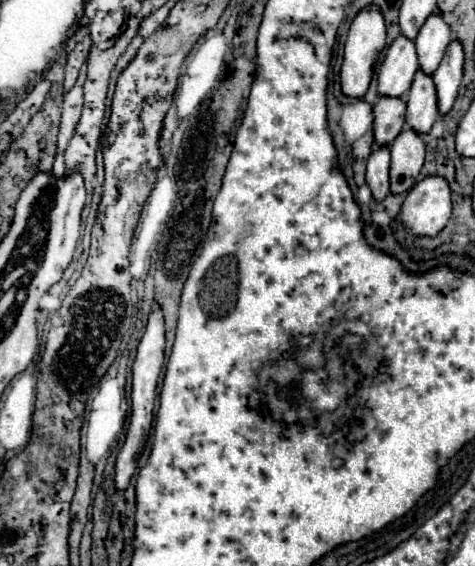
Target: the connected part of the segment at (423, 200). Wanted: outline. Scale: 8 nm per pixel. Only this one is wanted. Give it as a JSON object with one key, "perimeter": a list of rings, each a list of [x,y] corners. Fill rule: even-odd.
{"perimeter":[[[426,177],[406,195],[398,221],[414,237],[436,237],[452,215],[450,187],[442,177]]]}

